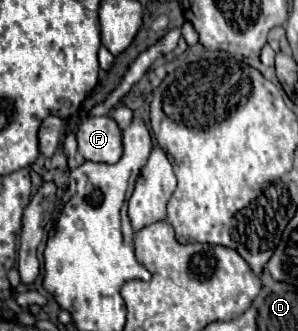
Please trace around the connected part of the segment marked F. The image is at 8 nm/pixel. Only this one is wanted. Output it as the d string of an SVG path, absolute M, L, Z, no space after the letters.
M86 118L78 128L78 152L84 160L116 164L122 156L122 132L114 118Z

